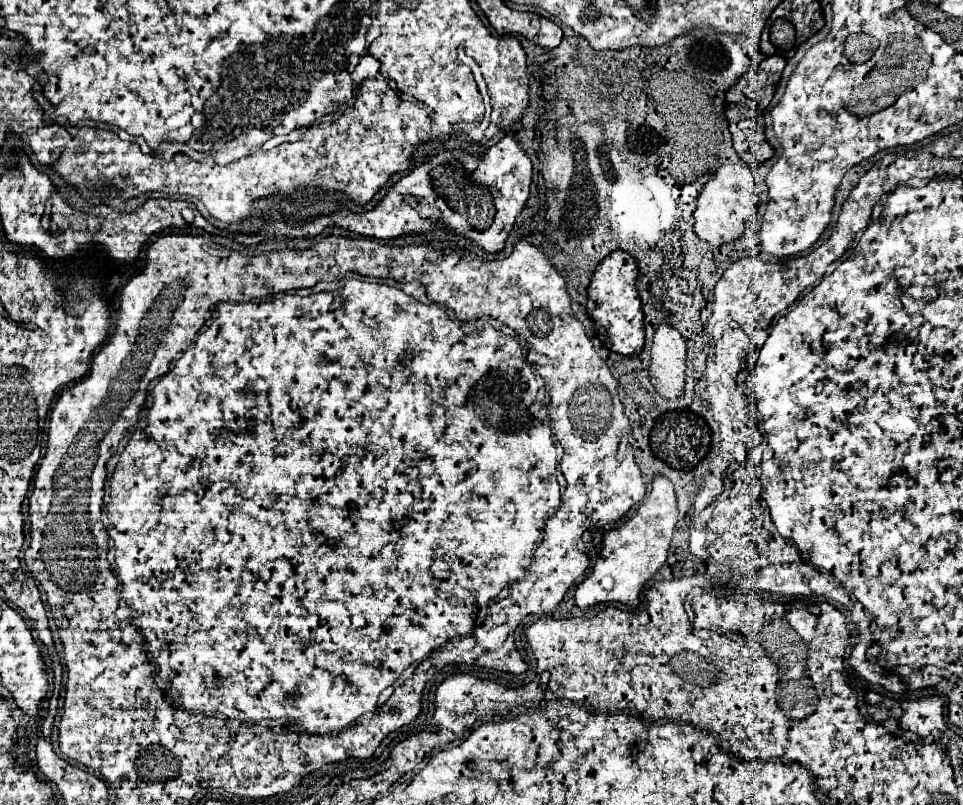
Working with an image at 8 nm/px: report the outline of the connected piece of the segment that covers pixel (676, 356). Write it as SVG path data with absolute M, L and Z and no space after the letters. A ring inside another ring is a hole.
M660 323L654 331L652 353L650 353L650 381L654 389L666 397L674 399L684 391L684 371L686 371L686 343L676 327Z

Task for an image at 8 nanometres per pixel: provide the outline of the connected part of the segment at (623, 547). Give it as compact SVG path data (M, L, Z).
M654 475L652 491L642 501L636 515L630 521L626 521L622 527L612 529L610 535L604 535L602 551L596 559L594 571L576 589L576 605L580 609L588 609L594 607L596 603L618 601L626 607L636 607L646 581L650 581L654 573L666 563L676 521L678 521L678 511L676 511L674 485L668 477Z

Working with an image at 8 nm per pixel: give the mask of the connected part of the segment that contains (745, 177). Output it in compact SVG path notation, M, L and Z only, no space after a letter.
M722 165L716 169L716 173L704 183L696 211L694 211L694 233L712 245L724 245L728 241L734 241L746 231L746 221L756 215L758 205L758 193L754 183L754 171L744 165Z

